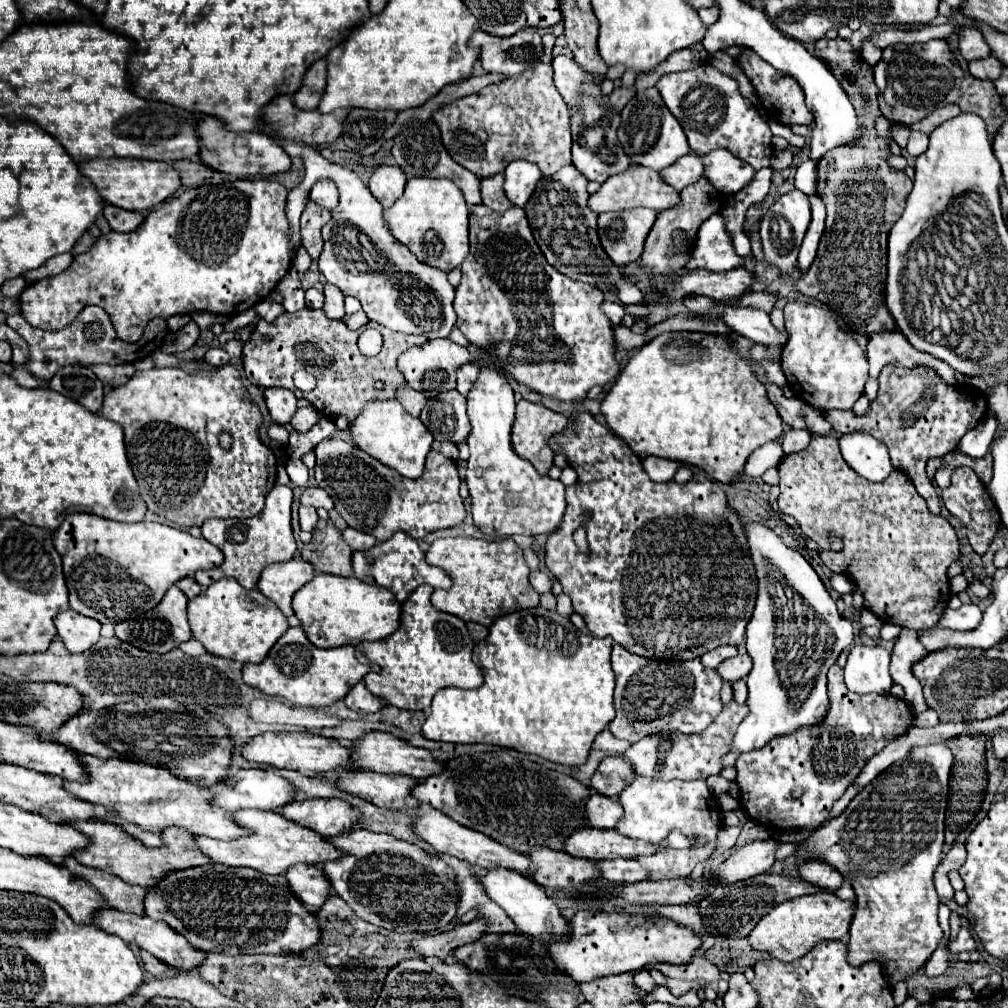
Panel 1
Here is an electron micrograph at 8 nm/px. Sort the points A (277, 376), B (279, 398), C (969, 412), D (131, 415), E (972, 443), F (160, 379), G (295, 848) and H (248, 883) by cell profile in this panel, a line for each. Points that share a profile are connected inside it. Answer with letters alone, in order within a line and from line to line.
A
B
C
D F
E
G
H

